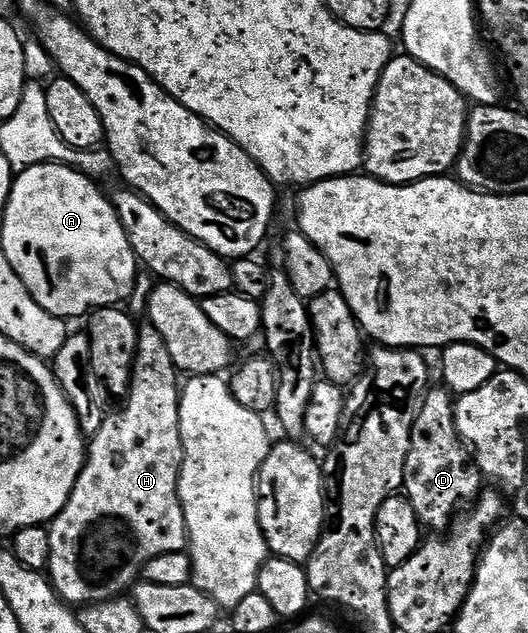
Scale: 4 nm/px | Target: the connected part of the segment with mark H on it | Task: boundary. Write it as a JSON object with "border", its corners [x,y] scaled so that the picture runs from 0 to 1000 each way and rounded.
{"border":[[[282,509],[263,518],[259,553],[256,555],[256,577],[248,586],[248,613],[227,651],[212,649],[191,667],[191,679],[170,690],[165,705],[165,728],[157,731],[153,749],[131,780],[131,793],[123,793],[123,806],[108,812],[108,818],[93,829],[93,869],[98,875],[119,872],[119,885],[134,891],[134,916],[142,923],[241,923],[248,926],[265,915],[267,899],[297,875],[328,875],[348,870],[356,864],[354,826],[347,801],[339,791],[339,744],[347,735],[347,700],[343,698],[343,673],[339,671],[339,622],[343,618],[343,594],[335,586],[328,566],[320,559],[320,547],[313,547],[313,534],[305,534],[301,523]]]}

